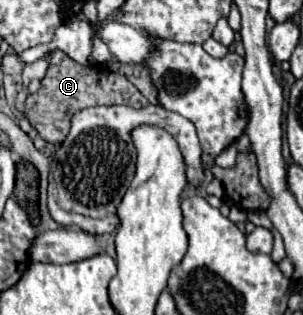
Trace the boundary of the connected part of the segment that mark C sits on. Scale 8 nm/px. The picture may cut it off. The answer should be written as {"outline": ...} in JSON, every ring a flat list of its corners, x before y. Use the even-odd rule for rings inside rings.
{"outline":[[56,50,50,56,50,66,42,80,40,90,26,98,24,114,46,142,62,144,70,130,70,120,76,112,90,108,90,106,116,106,116,104,144,108,148,100,134,88,132,82,128,82,124,74,108,70,102,64,82,66,74,62,68,54]]}

